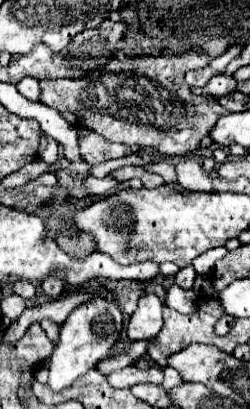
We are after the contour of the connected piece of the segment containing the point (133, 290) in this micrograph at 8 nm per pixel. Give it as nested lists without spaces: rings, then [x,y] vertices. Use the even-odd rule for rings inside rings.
[[[99,279],[105,287],[113,287],[111,291],[115,293],[115,301],[119,305],[121,311],[125,311],[127,315],[133,315],[137,309],[137,299],[141,297],[143,285],[139,285],[137,281],[105,281]]]

